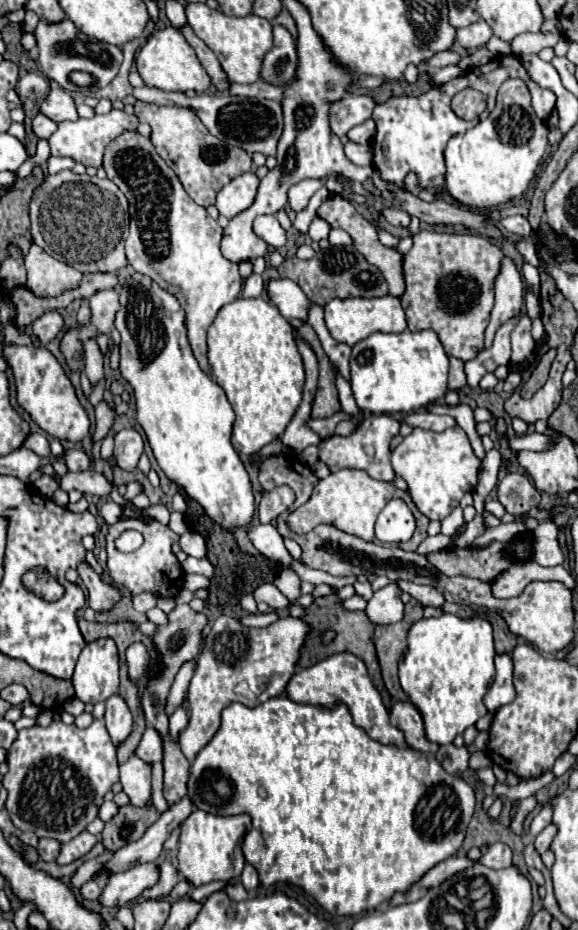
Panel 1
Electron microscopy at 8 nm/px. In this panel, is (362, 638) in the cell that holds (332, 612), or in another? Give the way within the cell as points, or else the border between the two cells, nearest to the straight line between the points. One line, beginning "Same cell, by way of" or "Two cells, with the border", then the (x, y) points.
Same cell, by way of (343, 617)

